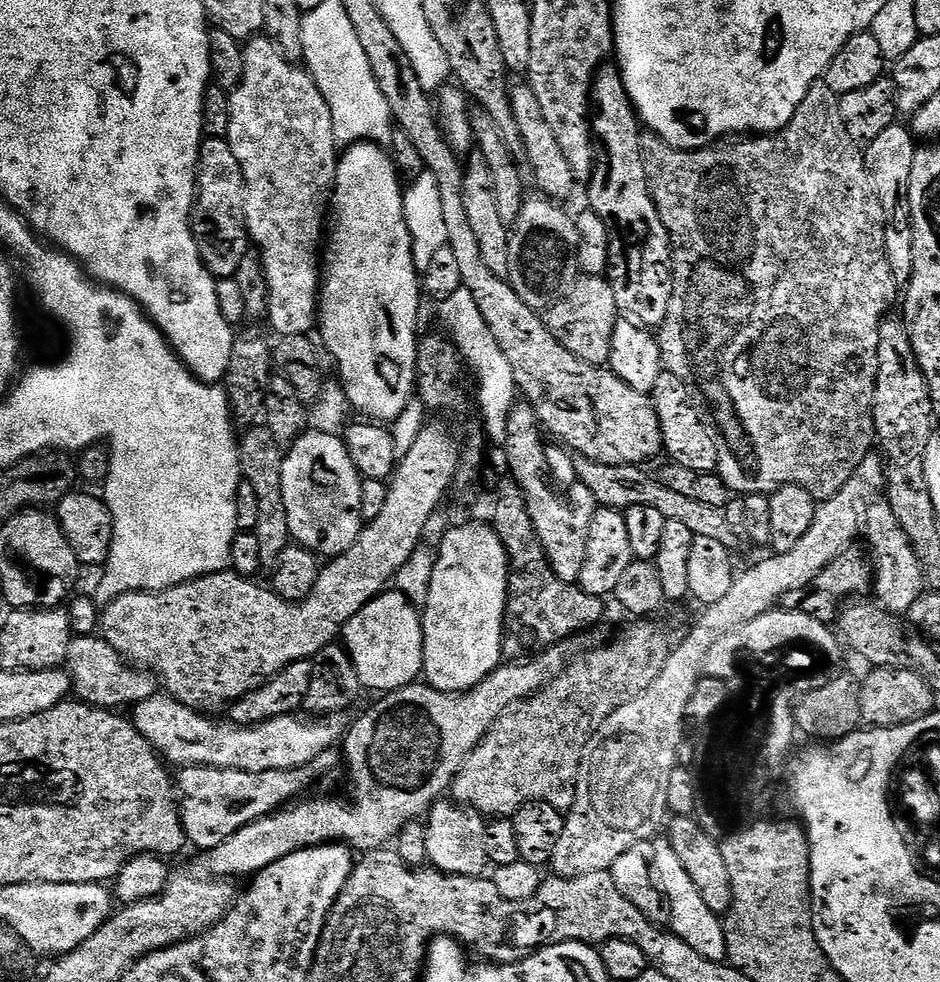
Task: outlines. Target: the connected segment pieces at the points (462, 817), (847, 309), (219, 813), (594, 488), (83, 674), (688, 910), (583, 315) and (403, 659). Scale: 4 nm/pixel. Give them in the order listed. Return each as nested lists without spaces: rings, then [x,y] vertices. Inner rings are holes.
[[[441,798],[426,813],[426,852],[428,864],[439,872],[459,876],[484,876],[489,871],[486,854],[486,820],[467,804]]]
[[[822,82],[813,84],[802,98],[802,106],[790,118],[783,132],[752,134],[731,142],[717,142],[707,148],[682,150],[670,146],[653,132],[640,134],[642,166],[646,170],[648,188],[652,191],[654,206],[666,226],[672,243],[672,281],[674,290],[670,298],[670,310],[660,323],[660,363],[663,371],[681,376],[696,385],[704,393],[715,417],[716,426],[722,433],[725,445],[732,444],[736,452],[725,451],[723,463],[733,472],[727,477],[729,489],[736,494],[763,492],[771,494],[783,484],[802,486],[810,490],[817,502],[834,498],[846,486],[846,482],[858,470],[858,466],[873,451],[877,443],[874,426],[874,390],[878,382],[878,342],[880,322],[889,315],[892,303],[898,300],[898,285],[886,258],[884,237],[884,211],[882,198],[874,186],[874,178],[864,161],[861,145],[846,134],[846,122],[842,122],[840,97]]]
[[[193,766],[181,767],[179,772],[178,792],[182,797],[184,833],[188,835],[188,844],[199,850],[217,848],[223,840],[242,830],[242,826],[291,805],[307,786],[309,774],[303,768],[250,774],[238,770]]]
[[[573,455],[571,459],[577,474],[580,475],[579,483],[586,485],[592,491],[597,505],[621,510],[630,506],[654,506],[668,520],[683,522],[696,537],[714,538],[729,550],[735,549],[738,532],[726,522],[721,509],[706,506],[706,502],[694,502],[694,498],[686,498],[683,494],[674,494],[674,490],[659,484],[649,473],[647,476],[643,472],[645,470],[643,467],[634,464],[610,466],[578,455]]]
[[[77,635],[73,638],[66,661],[75,695],[80,695],[77,697],[83,703],[94,708],[128,710],[138,702],[144,702],[146,698],[157,695],[158,680],[153,673],[146,668],[128,663],[118,654],[118,650],[114,650],[114,646],[110,646],[110,642],[104,640],[103,635],[95,635]]]
[[[661,843],[654,854],[652,863],[652,877],[654,882],[660,885],[660,891],[664,893],[664,899],[668,902],[668,914],[670,917],[671,931],[678,938],[690,942],[698,954],[702,954],[711,960],[723,961],[728,954],[726,938],[724,937],[724,925],[721,917],[716,917],[713,905],[707,904],[698,894],[698,886],[694,886],[694,878],[686,872],[686,866],[682,866],[682,858],[674,854],[671,843]]]
[[[581,275],[575,288],[556,301],[546,312],[550,334],[554,334],[554,338],[558,338],[558,342],[562,342],[566,350],[570,350],[570,354],[582,358],[582,362],[601,366],[608,364],[617,319],[614,290],[604,276]]]
[[[385,590],[369,602],[344,628],[342,643],[348,649],[365,689],[375,694],[396,692],[417,683],[423,666],[423,622],[421,609],[397,590]]]

